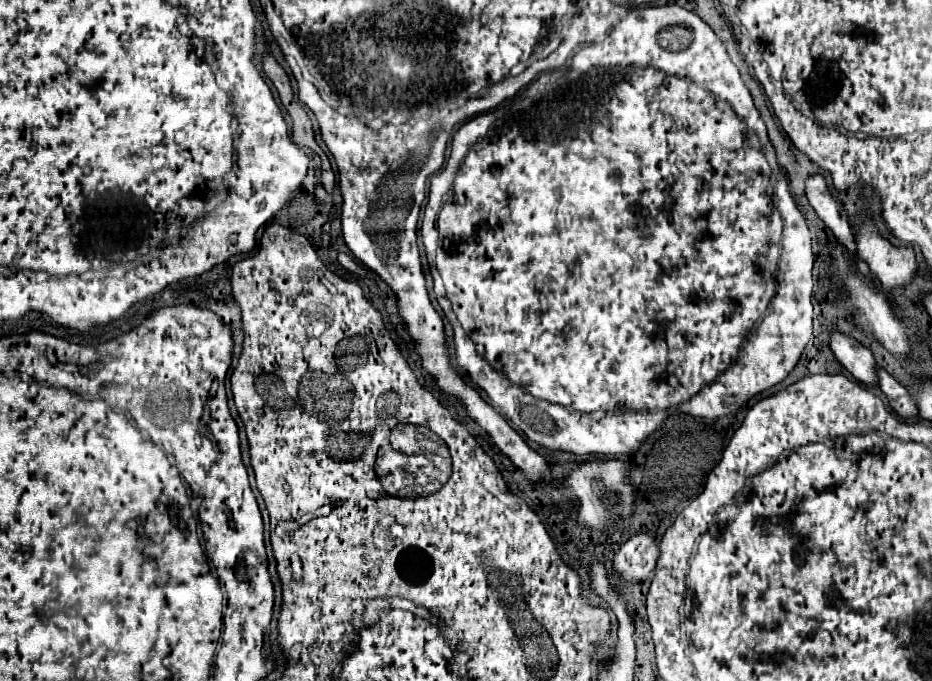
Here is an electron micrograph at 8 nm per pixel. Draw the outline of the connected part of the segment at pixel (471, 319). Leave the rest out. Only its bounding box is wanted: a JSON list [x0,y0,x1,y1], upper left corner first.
[421,4,813,458]

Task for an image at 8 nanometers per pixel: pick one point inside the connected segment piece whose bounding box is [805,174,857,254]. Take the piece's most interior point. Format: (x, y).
(828, 209)

